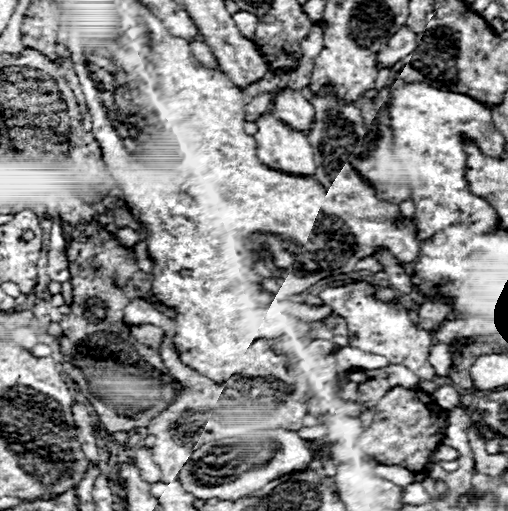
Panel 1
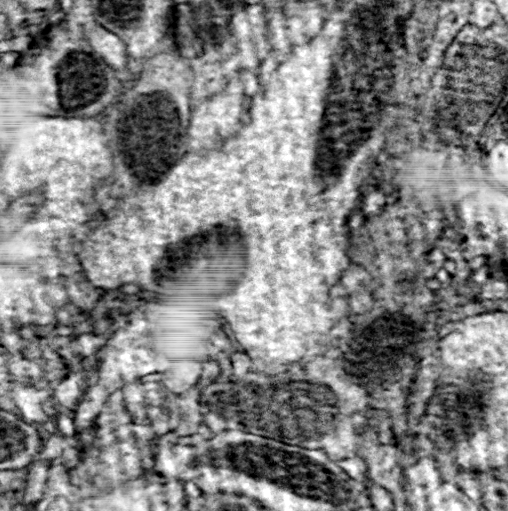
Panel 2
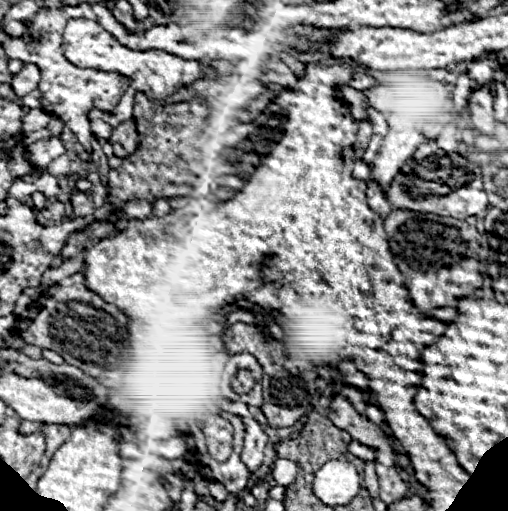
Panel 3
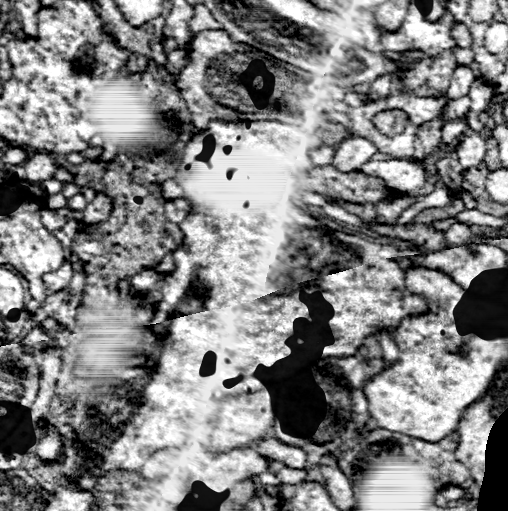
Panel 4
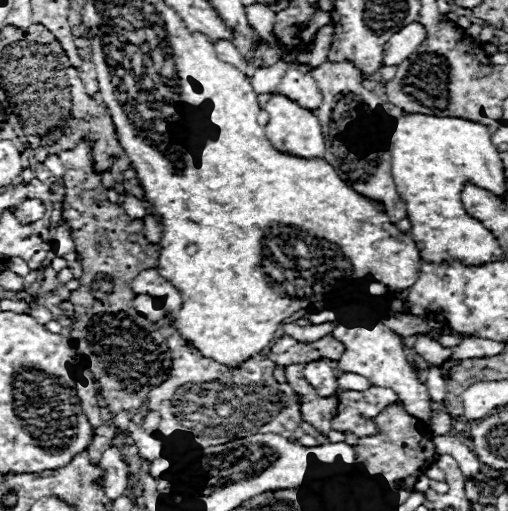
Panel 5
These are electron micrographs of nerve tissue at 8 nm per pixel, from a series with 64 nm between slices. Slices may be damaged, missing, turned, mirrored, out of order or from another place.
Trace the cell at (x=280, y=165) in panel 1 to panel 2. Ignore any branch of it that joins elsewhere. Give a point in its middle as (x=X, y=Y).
(x=216, y=119)

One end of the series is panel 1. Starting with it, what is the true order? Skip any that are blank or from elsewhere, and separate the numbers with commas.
1, 5, 2, 4, 3

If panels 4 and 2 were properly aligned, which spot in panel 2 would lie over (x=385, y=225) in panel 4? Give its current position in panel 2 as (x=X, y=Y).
(x=140, y=310)

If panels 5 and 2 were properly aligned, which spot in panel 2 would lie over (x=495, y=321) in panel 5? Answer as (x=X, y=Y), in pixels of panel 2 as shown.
(x=12, y=321)

